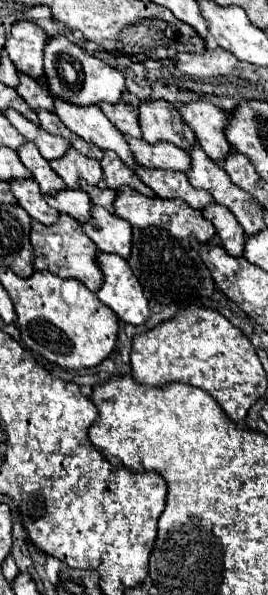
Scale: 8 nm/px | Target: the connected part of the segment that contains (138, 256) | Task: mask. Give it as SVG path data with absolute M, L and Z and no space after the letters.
M123 187L115 197L115 213L127 219L133 227L133 251L129 267L145 289L145 295L161 305L209 305L217 291L209 269L191 247L189 237L195 235L199 243L207 243L215 235L213 223L209 223L201 211L191 209L181 199L149 199L141 193Z

